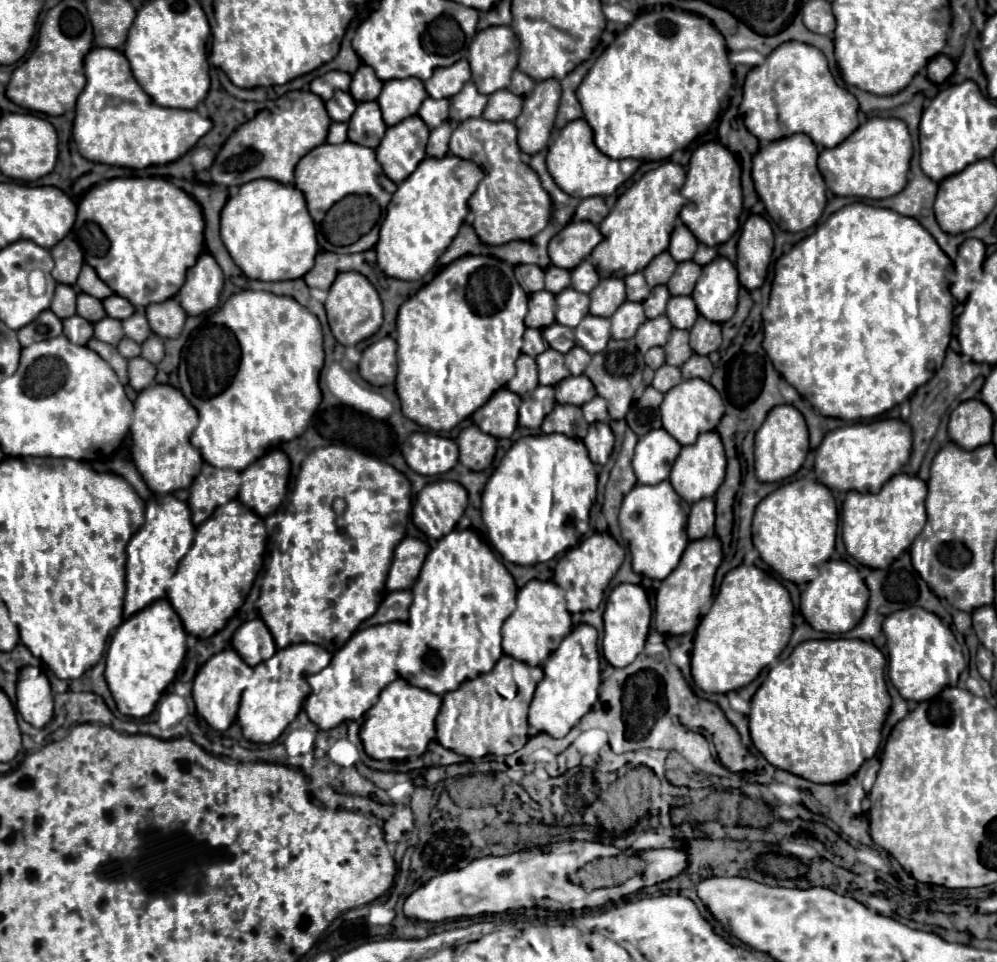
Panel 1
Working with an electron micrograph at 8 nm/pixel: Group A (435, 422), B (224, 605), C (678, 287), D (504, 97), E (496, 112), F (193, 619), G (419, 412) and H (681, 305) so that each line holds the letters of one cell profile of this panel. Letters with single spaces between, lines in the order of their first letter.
A G
B F
C
D E
H

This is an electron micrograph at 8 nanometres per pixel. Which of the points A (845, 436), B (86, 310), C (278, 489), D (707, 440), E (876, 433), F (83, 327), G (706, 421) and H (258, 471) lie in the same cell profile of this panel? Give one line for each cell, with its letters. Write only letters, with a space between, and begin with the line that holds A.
A E
B
C H
D
F
G

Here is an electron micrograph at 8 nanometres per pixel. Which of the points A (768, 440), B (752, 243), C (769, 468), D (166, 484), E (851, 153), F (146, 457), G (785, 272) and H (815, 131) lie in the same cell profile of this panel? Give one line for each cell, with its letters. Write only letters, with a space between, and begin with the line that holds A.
A C
B
D F
E
G
H

